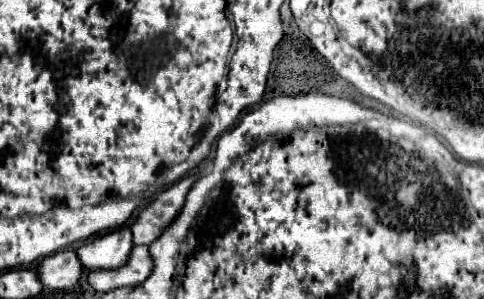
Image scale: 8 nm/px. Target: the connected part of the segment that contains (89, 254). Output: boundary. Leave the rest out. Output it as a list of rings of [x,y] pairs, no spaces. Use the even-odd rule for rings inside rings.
[[[120,227],[84,243],[76,253],[86,269],[116,269],[128,263],[132,247],[132,231],[128,227]]]

